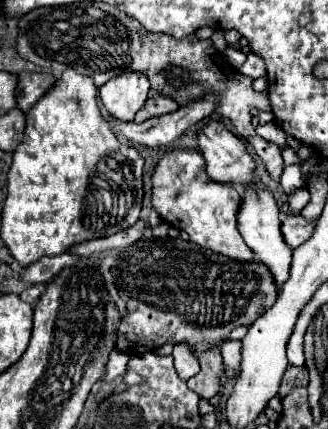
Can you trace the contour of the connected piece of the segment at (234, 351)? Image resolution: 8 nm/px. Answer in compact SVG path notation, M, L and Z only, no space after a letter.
M229 340L221 344L221 358L223 364L227 368L231 368L233 372L239 372L239 364L241 364L241 348L240 340Z

